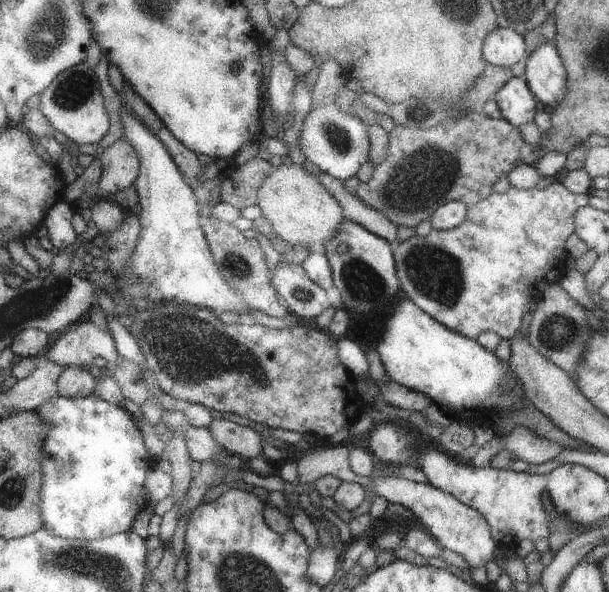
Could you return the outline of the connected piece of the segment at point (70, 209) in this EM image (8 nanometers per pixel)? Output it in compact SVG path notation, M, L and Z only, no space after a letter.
M69 198L58 202L47 215L45 225L49 227L49 238L55 251L69 250L78 237L81 237L74 227L74 217L79 209Z

